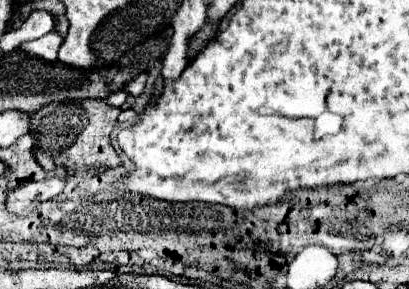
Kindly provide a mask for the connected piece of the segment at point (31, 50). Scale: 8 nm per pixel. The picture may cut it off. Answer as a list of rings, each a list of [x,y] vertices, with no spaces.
[[[52,30],[52,32],[44,34],[38,40],[20,44],[20,48],[24,48],[28,54],[34,54],[34,56],[38,56],[42,60],[56,60],[56,52],[58,52],[58,48],[62,44],[64,44],[64,38],[56,30]]]

